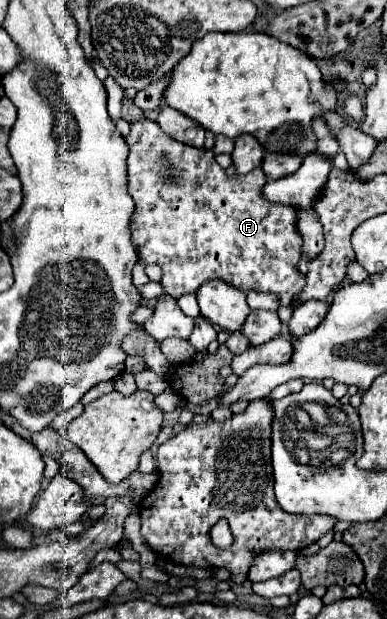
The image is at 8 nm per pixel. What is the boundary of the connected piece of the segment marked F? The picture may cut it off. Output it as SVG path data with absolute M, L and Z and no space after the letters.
M141 119L131 125L131 133L125 137L131 149L127 159L129 195L135 201L129 229L139 259L145 265L157 263L163 269L161 285L173 299L195 293L199 285L209 279L219 279L235 289L241 289L243 293L273 293L279 299L279 305L293 305L305 287L305 279L297 269L301 257L301 235L295 227L297 209L291 205L275 205L261 197L261 189L267 183L261 169L253 169L247 175L235 175L231 179L215 161L213 151L197 153L193 147L163 135L165 133L159 129L157 121Z

